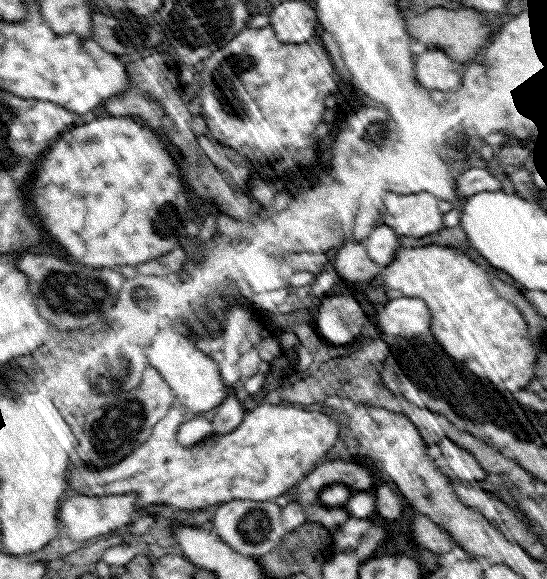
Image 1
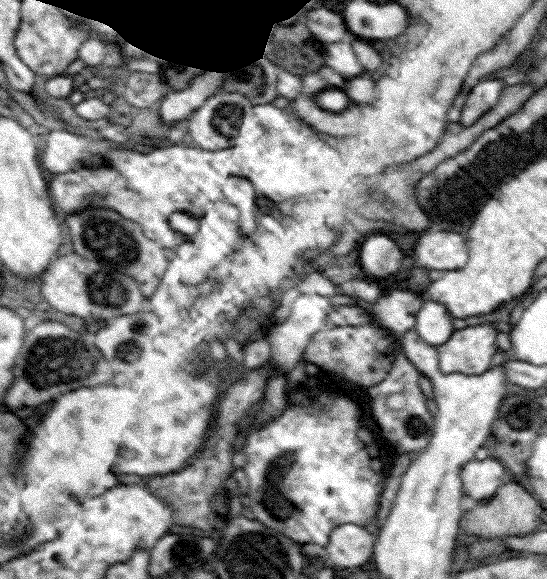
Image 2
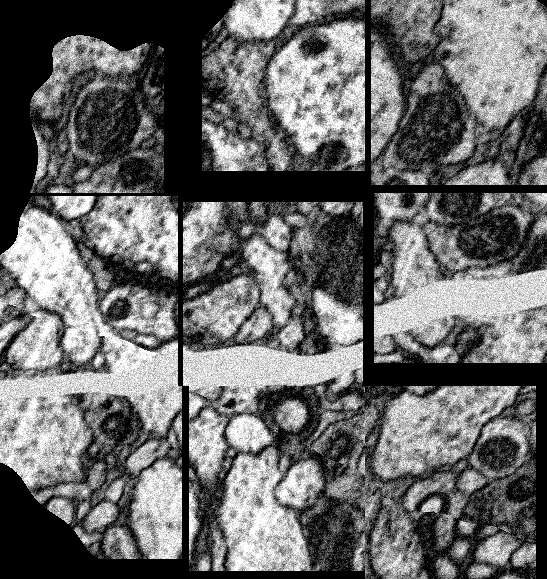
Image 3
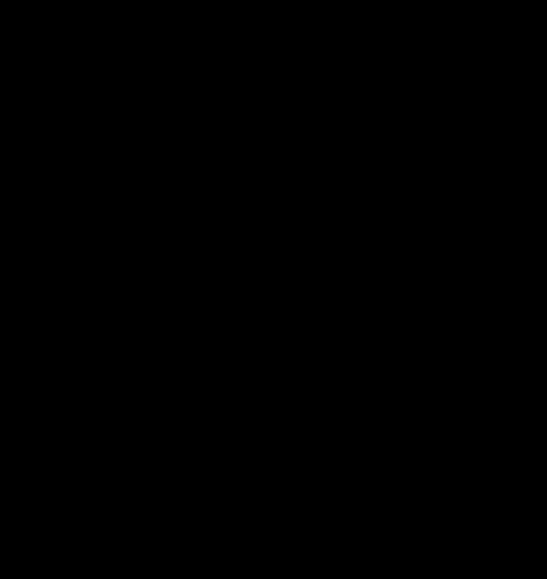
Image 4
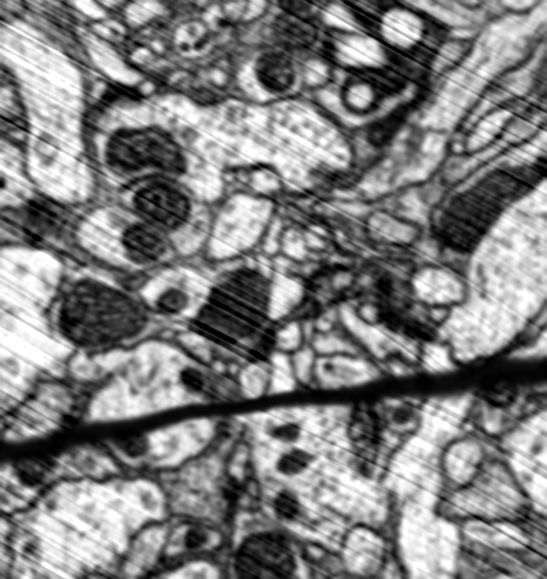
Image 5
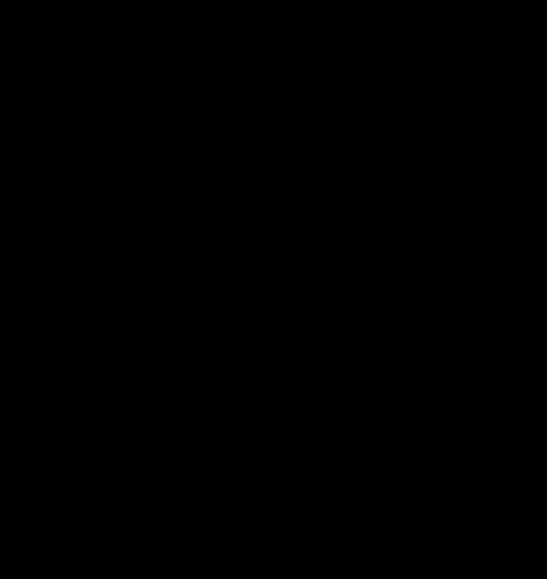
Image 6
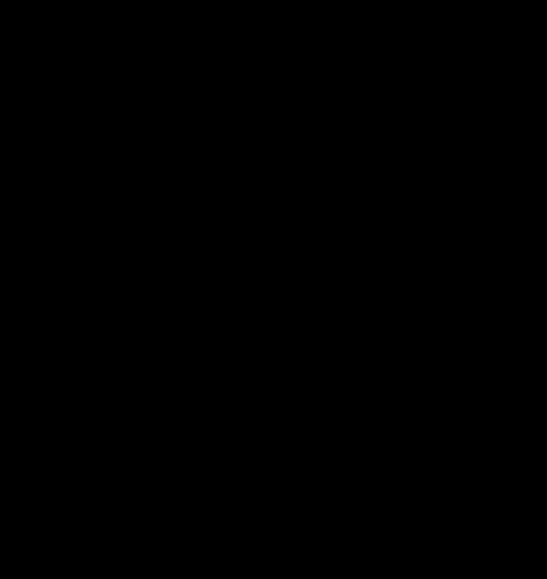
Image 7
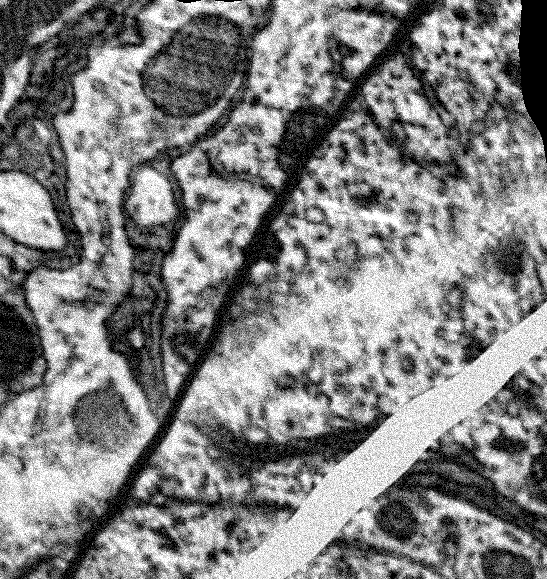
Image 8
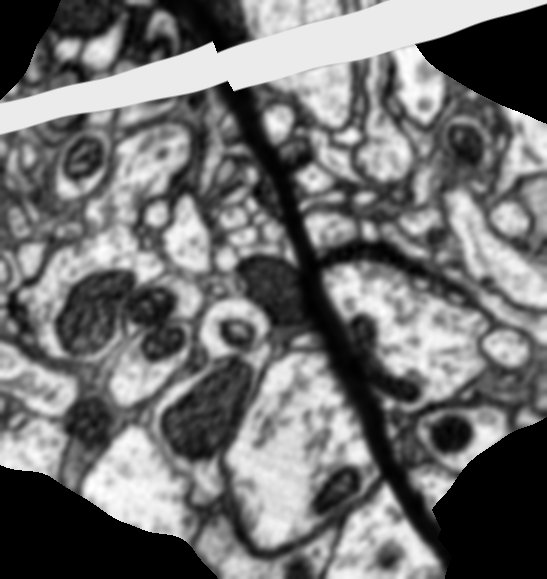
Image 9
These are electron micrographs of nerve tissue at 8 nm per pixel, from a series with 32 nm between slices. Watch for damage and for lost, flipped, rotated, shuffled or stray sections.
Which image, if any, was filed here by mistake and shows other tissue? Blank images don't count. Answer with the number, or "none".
8

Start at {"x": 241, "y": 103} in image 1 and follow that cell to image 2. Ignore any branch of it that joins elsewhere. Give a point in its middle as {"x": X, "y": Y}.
{"x": 307, "y": 472}

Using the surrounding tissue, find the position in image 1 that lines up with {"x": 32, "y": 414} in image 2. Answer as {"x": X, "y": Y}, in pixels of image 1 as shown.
{"x": 41, "y": 247}

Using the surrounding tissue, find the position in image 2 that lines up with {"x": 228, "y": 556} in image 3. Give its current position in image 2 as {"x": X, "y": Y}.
{"x": 543, "y": 256}

